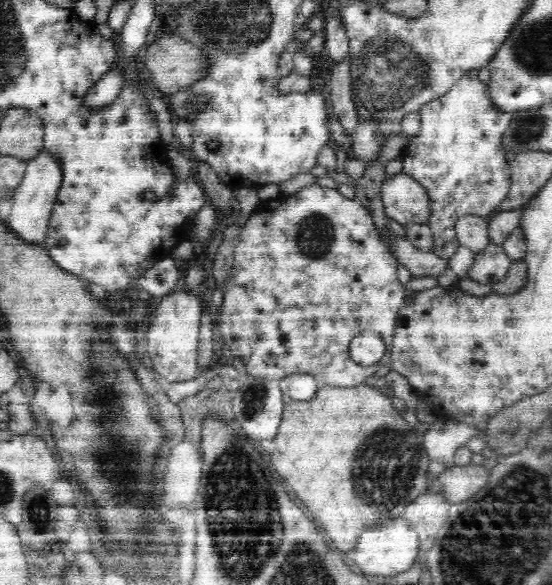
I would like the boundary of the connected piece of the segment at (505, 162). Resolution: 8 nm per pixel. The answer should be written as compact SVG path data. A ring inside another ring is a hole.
M477 70L465 73L444 96L421 107L421 129L417 137L409 140L401 154L402 172L417 180L427 191L432 213L429 227L434 233L433 253L439 257L449 260L456 252L453 228L457 219L465 215L490 218L501 210L501 203L508 197L511 187L510 156L505 153L501 139L513 115L514 112L502 112L493 104L488 87L480 81Z

